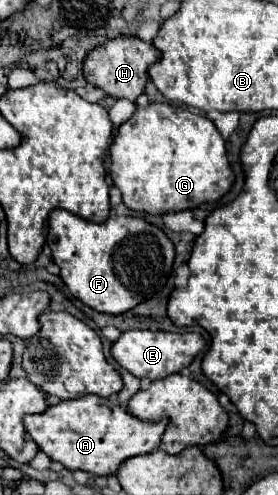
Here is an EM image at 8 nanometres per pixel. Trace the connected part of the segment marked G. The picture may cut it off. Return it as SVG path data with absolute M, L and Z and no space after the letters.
M171 103L137 107L133 117L119 127L109 157L109 173L123 195L123 203L133 211L153 215L217 201L235 181L227 161L225 139L215 123L203 113L193 113Z

